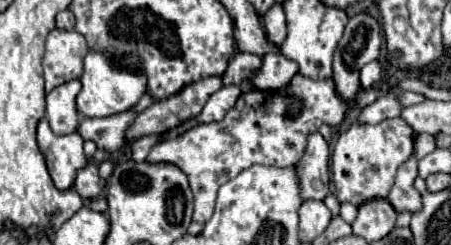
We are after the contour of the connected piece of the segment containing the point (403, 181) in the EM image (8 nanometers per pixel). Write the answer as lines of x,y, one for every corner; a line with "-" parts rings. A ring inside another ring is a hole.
411,155
407,163
403,163
397,171
395,185
389,191
389,203
395,207
395,211
417,211
421,209
421,195
415,191
413,181
417,177
417,157

